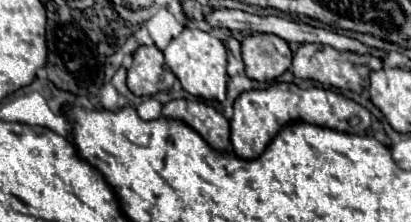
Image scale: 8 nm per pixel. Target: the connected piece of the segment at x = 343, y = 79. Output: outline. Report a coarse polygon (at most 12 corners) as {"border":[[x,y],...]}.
{"border":[[300,45],[290,71],[360,93],[380,57]]}

